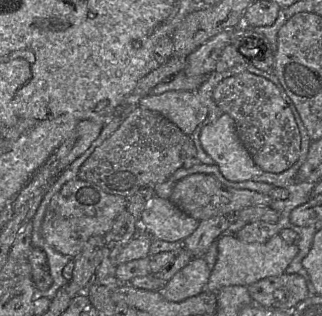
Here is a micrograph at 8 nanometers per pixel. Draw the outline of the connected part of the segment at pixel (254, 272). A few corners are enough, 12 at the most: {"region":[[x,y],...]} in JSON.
{"region":[[279,234],[264,243],[218,238],[203,291],[285,273],[298,253]]}

